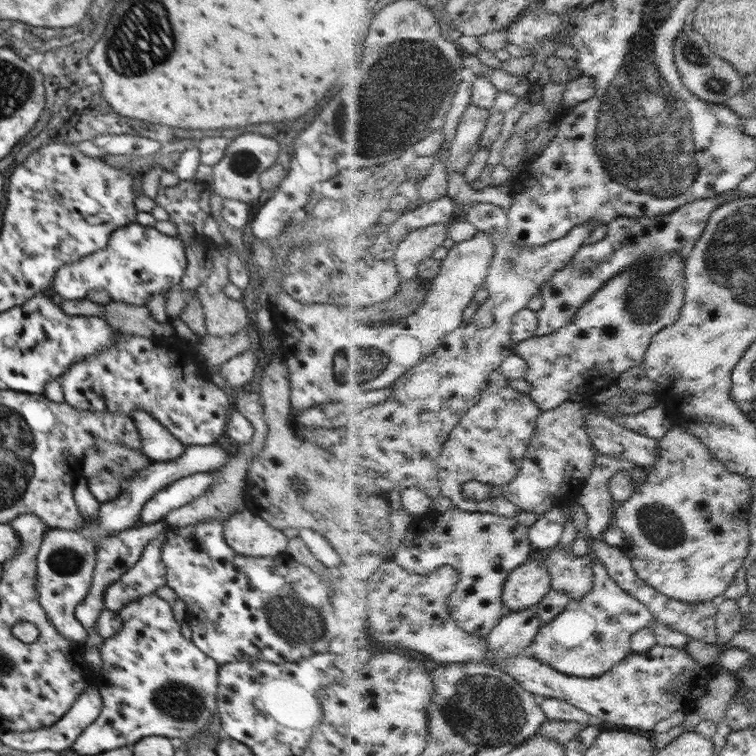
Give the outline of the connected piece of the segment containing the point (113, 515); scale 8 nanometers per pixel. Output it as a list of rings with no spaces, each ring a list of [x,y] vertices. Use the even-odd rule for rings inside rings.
[[[218,443],[206,446],[186,446],[184,453],[178,456],[177,460],[153,463],[145,470],[134,474],[130,478],[129,486],[123,490],[122,494],[113,501],[102,503],[98,516],[94,516],[92,520],[84,520],[82,528],[66,530],[49,527],[42,538],[37,554],[36,589],[38,602],[44,608],[50,624],[68,640],[85,644],[88,640],[88,633],[75,617],[75,610],[92,585],[96,543],[116,531],[132,528],[134,523],[140,520],[144,504],[156,492],[169,486],[171,482],[192,474],[222,469],[232,458],[234,458],[233,446],[228,452],[222,446],[218,446]]]

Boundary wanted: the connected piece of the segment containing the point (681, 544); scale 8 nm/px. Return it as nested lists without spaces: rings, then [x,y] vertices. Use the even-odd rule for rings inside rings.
[[[674,426],[671,432],[662,441],[660,441],[659,458],[655,466],[646,468],[650,472],[650,478],[646,479],[645,484],[641,488],[637,488],[634,496],[627,502],[619,504],[616,508],[616,522],[618,528],[624,530],[626,536],[626,543],[620,548],[625,549],[629,553],[634,567],[638,574],[648,584],[653,585],[660,592],[667,594],[670,598],[676,600],[684,600],[692,604],[700,604],[710,602],[710,600],[721,601],[730,590],[730,586],[734,580],[738,578],[738,573],[745,566],[748,556],[750,556],[750,546],[752,546],[752,535],[750,520],[748,520],[752,508],[752,500],[754,500],[754,486],[755,482],[752,477],[742,475],[736,471],[732,471],[726,467],[724,462],[721,462],[714,454],[713,451],[706,445],[692,430],[684,426]]]

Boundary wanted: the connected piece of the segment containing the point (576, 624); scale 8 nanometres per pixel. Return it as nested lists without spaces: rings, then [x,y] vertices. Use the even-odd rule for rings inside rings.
[[[598,560],[595,563],[596,582],[590,594],[581,599],[573,599],[569,607],[554,622],[541,628],[530,652],[542,662],[554,668],[584,678],[594,678],[614,670],[633,652],[633,638],[644,628],[654,627],[658,643],[685,648],[694,640],[676,628],[662,624],[649,605],[637,596],[632,596],[611,575],[606,564]]]

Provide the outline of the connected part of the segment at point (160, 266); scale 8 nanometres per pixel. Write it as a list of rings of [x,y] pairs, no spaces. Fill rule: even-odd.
[[[132,222],[114,230],[105,250],[62,265],[54,275],[50,290],[63,300],[86,299],[88,292],[102,290],[108,292],[112,301],[146,305],[154,294],[178,289],[187,267],[185,246],[179,239],[178,236],[166,236],[154,227]]]

